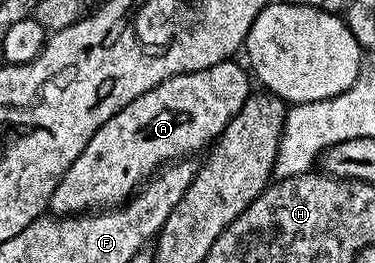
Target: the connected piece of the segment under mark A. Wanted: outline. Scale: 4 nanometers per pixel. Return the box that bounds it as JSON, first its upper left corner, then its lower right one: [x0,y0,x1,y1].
[50,59,253,217]

